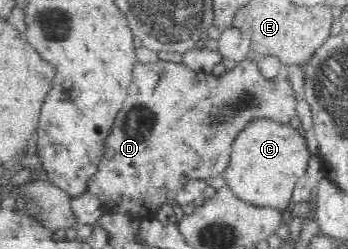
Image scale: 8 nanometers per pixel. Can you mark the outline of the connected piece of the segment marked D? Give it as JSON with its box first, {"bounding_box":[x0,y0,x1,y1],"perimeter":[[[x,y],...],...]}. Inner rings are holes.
{"bounding_box":[85,59,295,215],"perimeter":[[[158,59],[156,62],[137,62],[133,67],[134,75],[127,90],[127,96],[117,112],[109,132],[103,140],[103,152],[93,170],[93,174],[85,180],[85,192],[94,194],[104,206],[123,215],[140,215],[159,209],[164,204],[171,204],[176,198],[176,192],[189,178],[211,179],[222,175],[230,160],[232,140],[251,116],[263,116],[277,121],[295,119],[294,91],[283,74],[277,80],[265,80],[258,76],[253,63],[239,63],[234,69],[220,77],[205,71],[192,71],[187,65]],[[185,90],[191,90],[187,96]],[[195,98],[201,100],[193,104]],[[155,100],[165,106],[157,108]],[[149,110],[155,116],[153,128],[149,132]]]}

